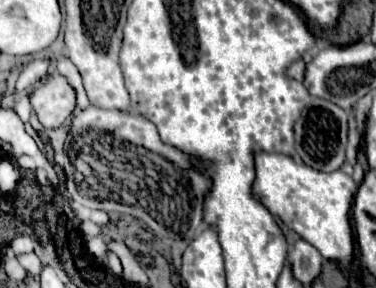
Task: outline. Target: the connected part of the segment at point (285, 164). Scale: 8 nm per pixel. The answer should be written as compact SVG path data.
M255 152L255 180L253 196L273 216L281 218L291 230L303 240L311 242L329 260L351 260L353 258L353 232L349 224L349 210L357 184L351 176L341 170L321 172L303 162L297 162L285 154Z

